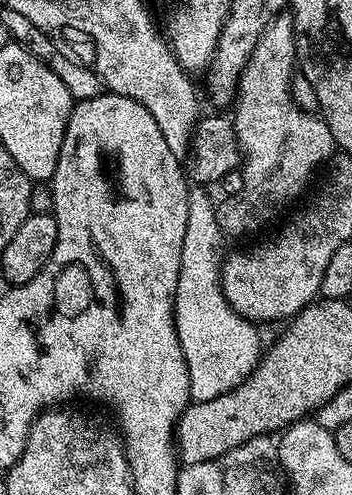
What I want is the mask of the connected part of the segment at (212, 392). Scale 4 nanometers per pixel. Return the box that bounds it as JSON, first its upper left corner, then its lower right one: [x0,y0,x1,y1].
[174,187,264,401]

